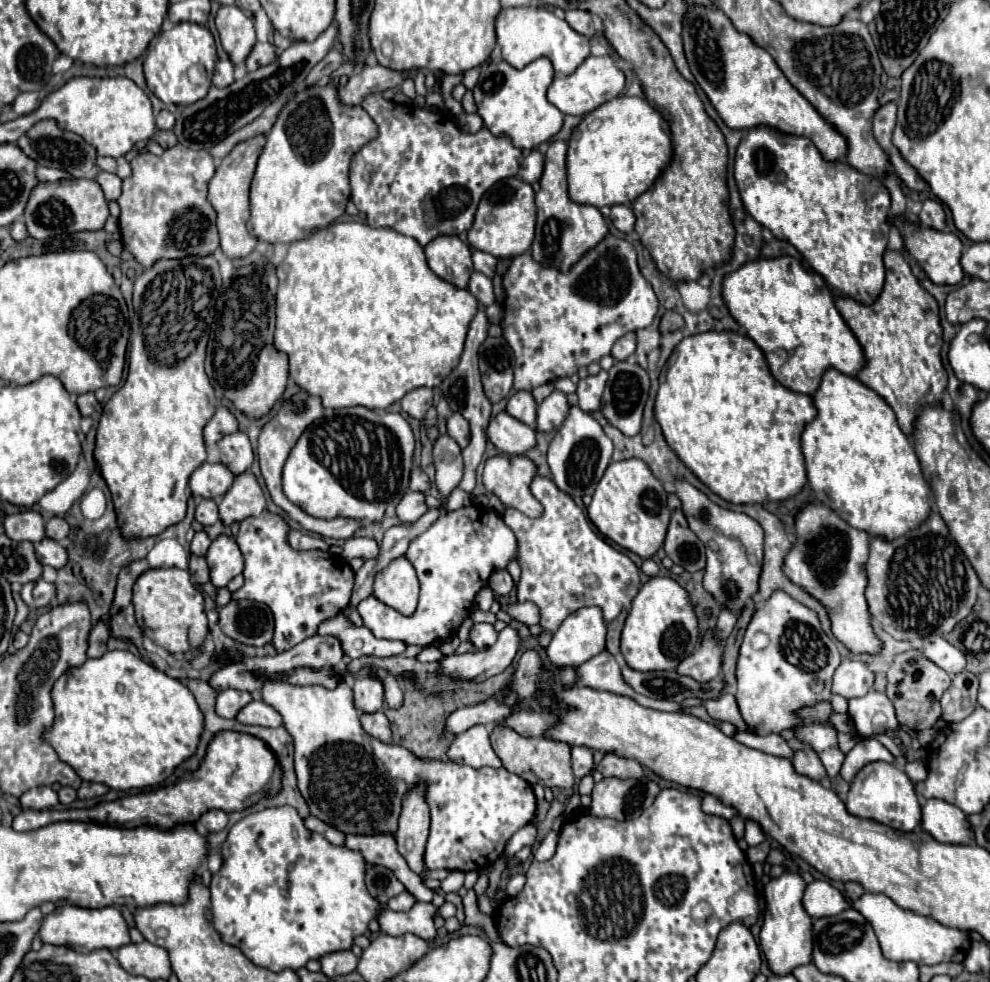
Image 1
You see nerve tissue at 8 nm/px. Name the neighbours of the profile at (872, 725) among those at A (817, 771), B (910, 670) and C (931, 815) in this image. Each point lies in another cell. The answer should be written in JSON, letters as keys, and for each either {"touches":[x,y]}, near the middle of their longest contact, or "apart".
{"A":"apart","B":{"touches":[894,708]},"C":"apart"}

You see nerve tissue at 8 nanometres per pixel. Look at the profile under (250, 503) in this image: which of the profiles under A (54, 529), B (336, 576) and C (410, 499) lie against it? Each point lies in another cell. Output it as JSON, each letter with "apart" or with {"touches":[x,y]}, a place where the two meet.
{"A":"apart","B":{"touches":[251,517]},"C":"apart"}

